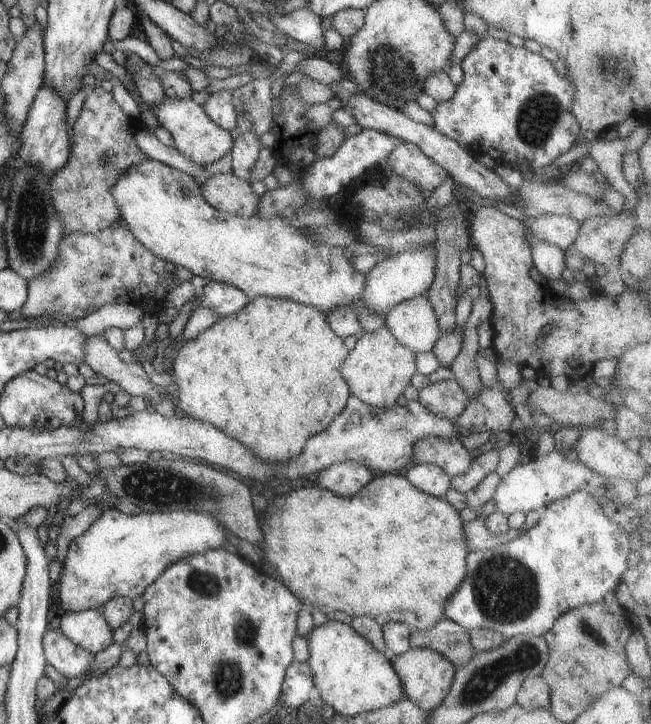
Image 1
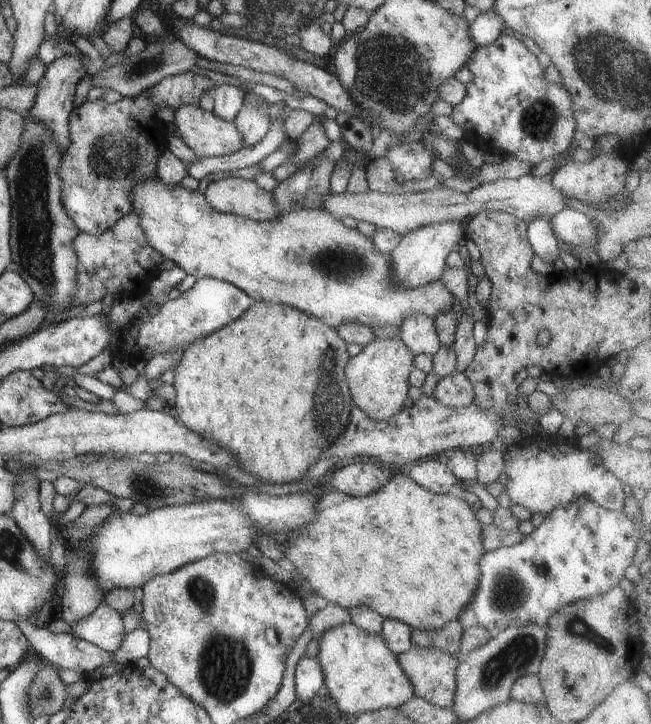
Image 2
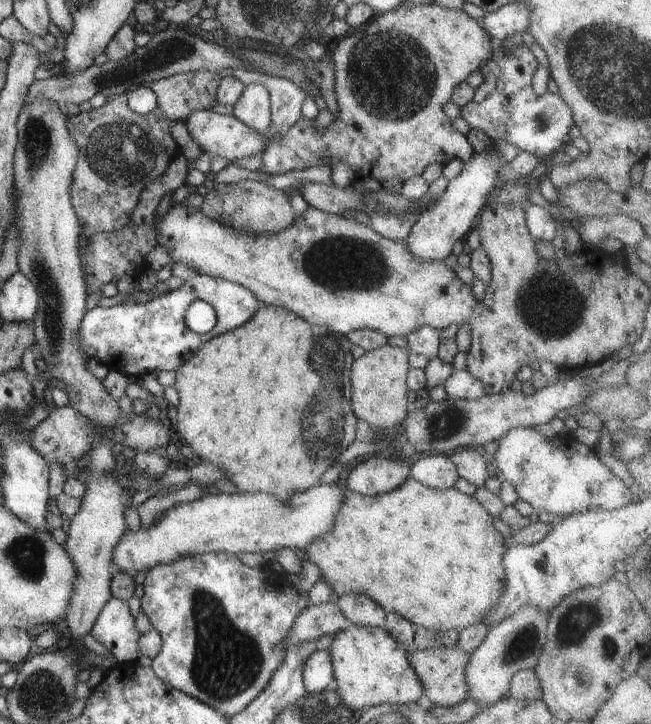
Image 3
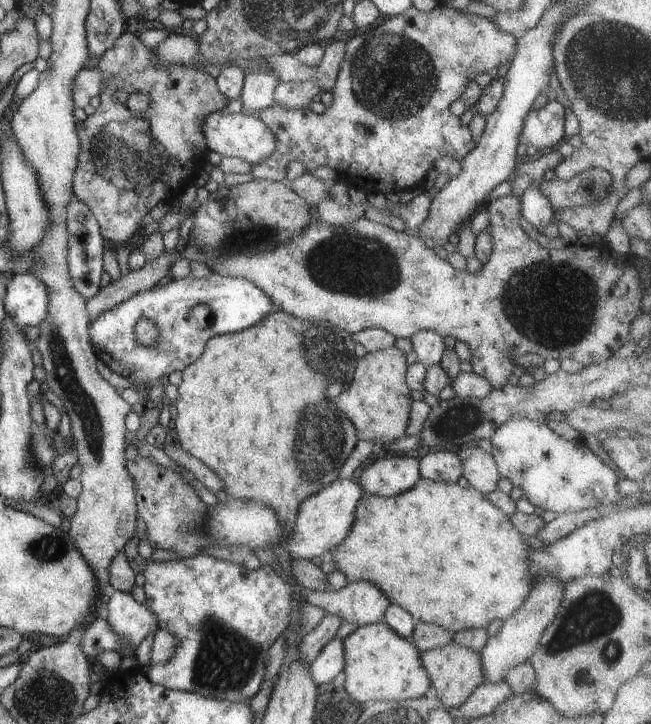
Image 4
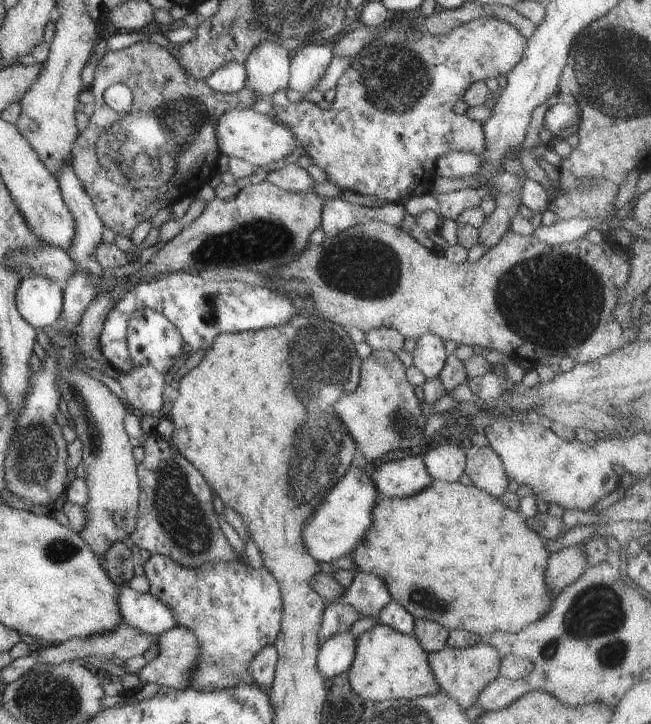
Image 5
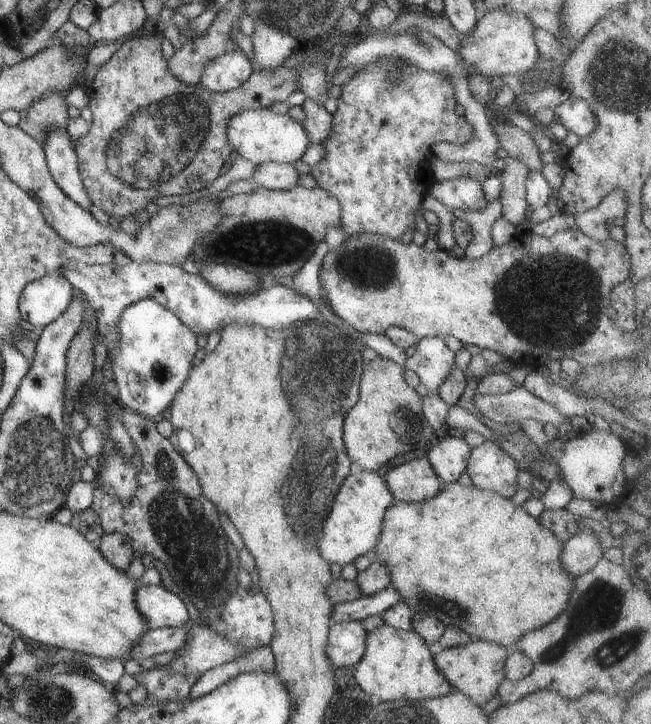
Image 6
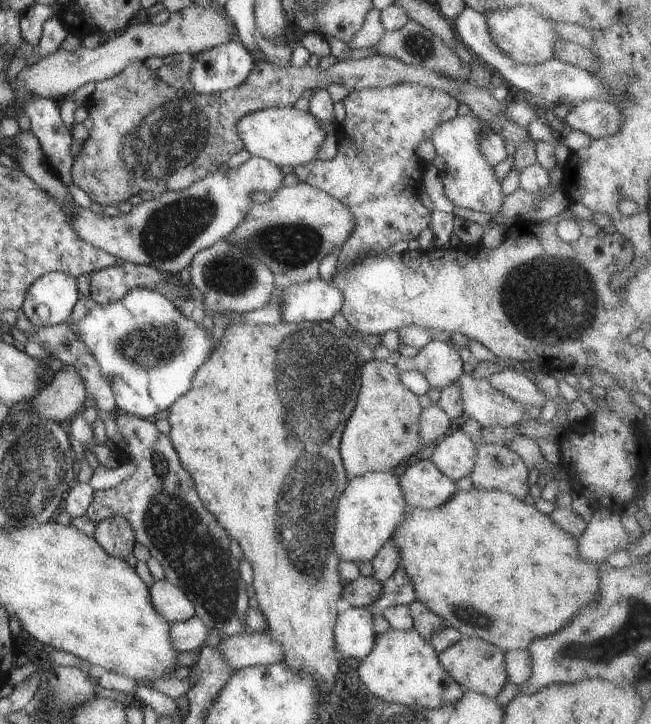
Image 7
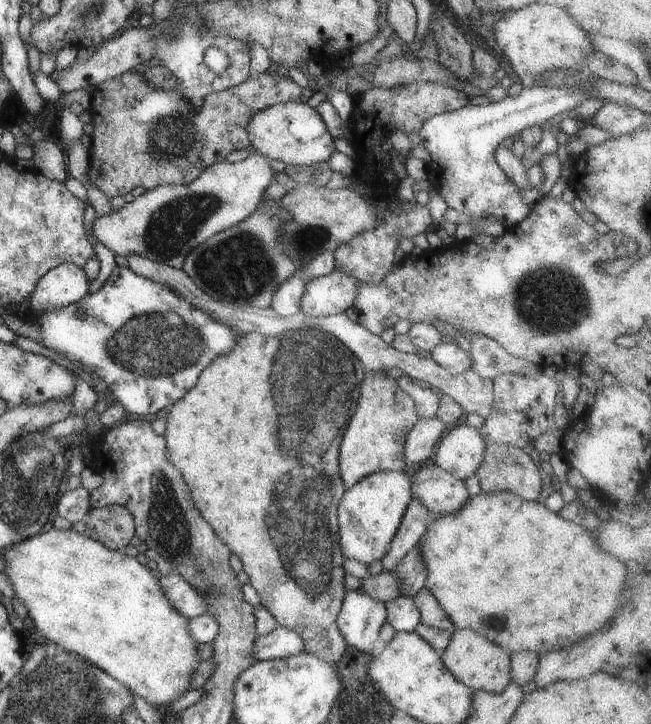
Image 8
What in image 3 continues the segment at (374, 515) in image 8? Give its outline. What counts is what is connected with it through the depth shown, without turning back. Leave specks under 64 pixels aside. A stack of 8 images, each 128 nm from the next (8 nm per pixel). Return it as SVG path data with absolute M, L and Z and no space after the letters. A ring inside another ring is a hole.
M334 483L317 484L291 495L288 501L280 501L267 493L218 493L203 494L202 497L188 503L179 503L163 511L147 527L140 525L137 530L124 530L119 542L112 550L111 562L114 571L120 571L129 577L137 572L147 572L155 565L168 565L181 557L197 553L261 553L267 550L289 547L304 550L314 538L329 532L334 525L336 510L342 501L342 492Z

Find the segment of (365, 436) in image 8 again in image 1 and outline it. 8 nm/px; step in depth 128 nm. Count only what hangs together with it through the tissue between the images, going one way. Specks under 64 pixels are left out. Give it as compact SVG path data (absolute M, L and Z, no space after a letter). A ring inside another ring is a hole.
M385 325L371 332L362 332L340 366L341 376L350 394L369 406L381 408L395 404L395 399L402 394L415 371L416 355L399 344Z

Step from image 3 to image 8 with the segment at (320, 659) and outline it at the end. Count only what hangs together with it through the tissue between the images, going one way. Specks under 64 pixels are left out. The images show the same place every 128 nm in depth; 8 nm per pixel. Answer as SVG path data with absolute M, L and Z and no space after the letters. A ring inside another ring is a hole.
M359 590L344 596L336 616L336 625L346 646L365 653L374 653L374 642L385 622L384 604Z

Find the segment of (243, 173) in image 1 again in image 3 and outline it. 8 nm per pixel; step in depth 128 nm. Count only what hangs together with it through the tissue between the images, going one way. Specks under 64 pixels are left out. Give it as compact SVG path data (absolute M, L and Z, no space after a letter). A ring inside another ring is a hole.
M259 83L244 85L230 115L257 132L265 132L270 125L270 98L267 89Z

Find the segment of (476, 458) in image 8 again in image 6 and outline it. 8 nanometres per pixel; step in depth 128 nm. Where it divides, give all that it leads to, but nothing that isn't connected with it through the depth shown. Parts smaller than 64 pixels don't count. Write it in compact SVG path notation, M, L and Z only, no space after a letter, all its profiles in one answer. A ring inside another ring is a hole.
M449 434L447 437L435 438L432 444L427 448L427 460L433 468L435 475L445 483L453 483L459 479L461 474L467 470L467 458L471 454L471 448L467 446L461 434Z

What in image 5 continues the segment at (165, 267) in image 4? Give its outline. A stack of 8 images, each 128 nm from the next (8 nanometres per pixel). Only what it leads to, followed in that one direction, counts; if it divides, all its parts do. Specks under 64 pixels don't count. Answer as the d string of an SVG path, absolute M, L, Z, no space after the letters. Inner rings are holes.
M267 180L245 186L238 190L235 196L227 200L213 198L206 202L203 212L176 234L165 246L159 248L155 257L145 266L141 266L129 278L117 282L115 288L96 294L93 301L83 310L76 331L72 335L74 350L80 355L89 357L98 347L99 334L106 321L106 315L113 302L120 300L119 296L127 286L133 286L139 280L150 280L155 274L166 274L179 270L211 270L211 268L251 268L264 274L274 273L279 266L291 262L295 256L309 243L309 234L321 224L321 208L325 200L333 200L319 196L313 191L291 193L275 188Z

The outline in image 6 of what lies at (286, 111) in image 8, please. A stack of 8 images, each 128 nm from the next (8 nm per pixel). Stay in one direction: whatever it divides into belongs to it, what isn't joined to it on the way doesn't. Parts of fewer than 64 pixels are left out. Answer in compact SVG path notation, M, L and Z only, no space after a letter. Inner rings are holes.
M269 109L243 110L227 120L227 140L239 157L253 165L263 162L292 164L300 160L308 148L308 139L303 126L289 114L275 114Z

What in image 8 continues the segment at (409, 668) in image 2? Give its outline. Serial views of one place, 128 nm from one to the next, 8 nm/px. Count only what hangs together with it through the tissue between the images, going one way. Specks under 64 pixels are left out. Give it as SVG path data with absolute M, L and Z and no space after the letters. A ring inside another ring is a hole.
M456 629L453 632L445 650L440 654L440 659L447 670L472 691L499 694L511 681L510 654L499 645L469 629Z

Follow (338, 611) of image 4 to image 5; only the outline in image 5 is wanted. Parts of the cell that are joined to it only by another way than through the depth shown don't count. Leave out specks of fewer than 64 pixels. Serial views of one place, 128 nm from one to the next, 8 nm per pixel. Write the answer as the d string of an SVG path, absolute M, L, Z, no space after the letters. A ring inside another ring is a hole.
M356 571L351 585L345 589L345 594L341 594L339 600L334 602L351 606L359 617L371 616L373 620L378 620L379 610L391 600L383 578L371 572Z

